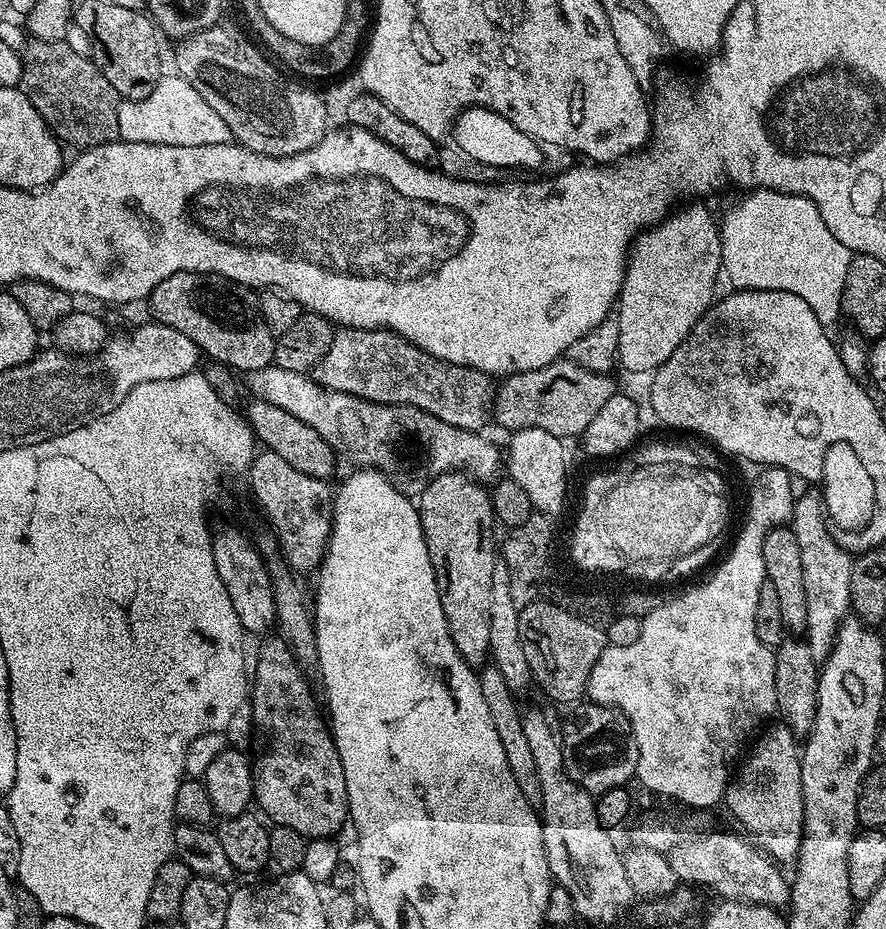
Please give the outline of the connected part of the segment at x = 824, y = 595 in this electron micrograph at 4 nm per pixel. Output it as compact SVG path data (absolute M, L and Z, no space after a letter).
M809 490L801 500L792 505L790 527L798 538L798 550L802 554L802 578L806 582L806 626L803 635L812 645L812 653L817 662L822 662L830 654L836 641L836 631L840 629L852 607L850 598L850 570L853 557L837 542L833 529L826 519L824 501L815 491Z

